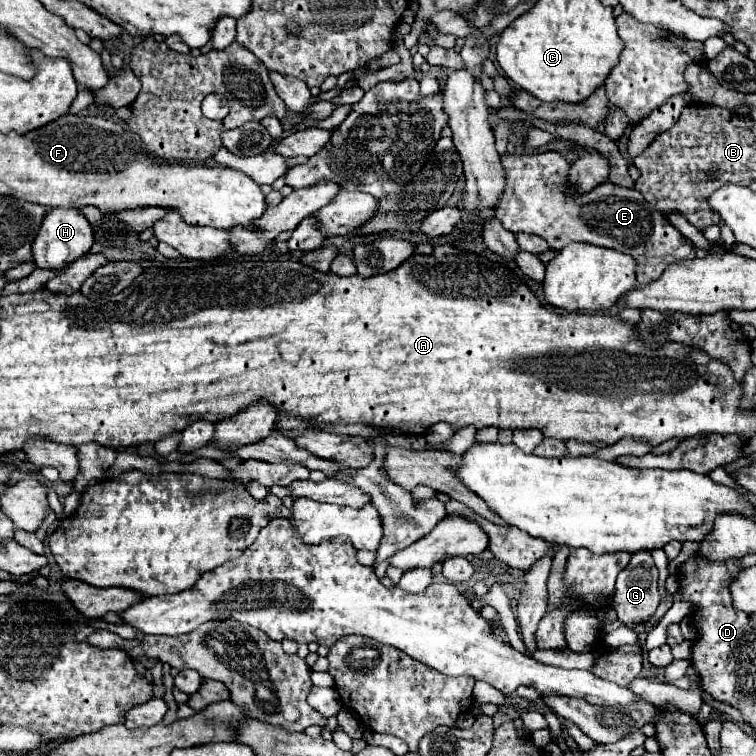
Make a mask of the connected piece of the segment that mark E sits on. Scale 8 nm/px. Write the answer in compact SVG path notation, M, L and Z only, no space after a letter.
M537 153L537 155L503 155L501 165L507 173L507 187L501 197L501 205L497 207L497 219L501 225L511 231L511 233L531 233L543 237L549 247L561 251L565 245L573 241L581 243L591 243L599 247L609 247L621 253L631 255L637 261L637 283L639 285L649 285L657 277L661 277L661 271L667 269L673 261L681 259L695 259L695 245L685 239L653 205L649 205L637 189L625 189L613 183L603 183L597 185L593 191L585 195L573 195L571 189L565 187L567 173L569 173L569 163L563 155L559 153Z

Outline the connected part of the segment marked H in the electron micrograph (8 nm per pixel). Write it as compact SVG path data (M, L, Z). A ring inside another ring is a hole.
M49 209L49 213L43 219L41 231L33 241L33 261L39 269L63 269L65 265L73 263L77 257L87 255L93 245L93 227L89 221L77 211L77 209Z

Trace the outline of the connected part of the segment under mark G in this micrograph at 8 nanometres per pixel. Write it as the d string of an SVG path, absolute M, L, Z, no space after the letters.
M641 551L635 553L629 561L629 565L619 573L617 583L615 583L615 593L613 593L613 609L617 611L619 621L629 627L631 631L635 631L637 635L645 635L649 633L655 625L651 623L657 605L659 605L659 587L657 587L657 567L653 563L651 553Z

